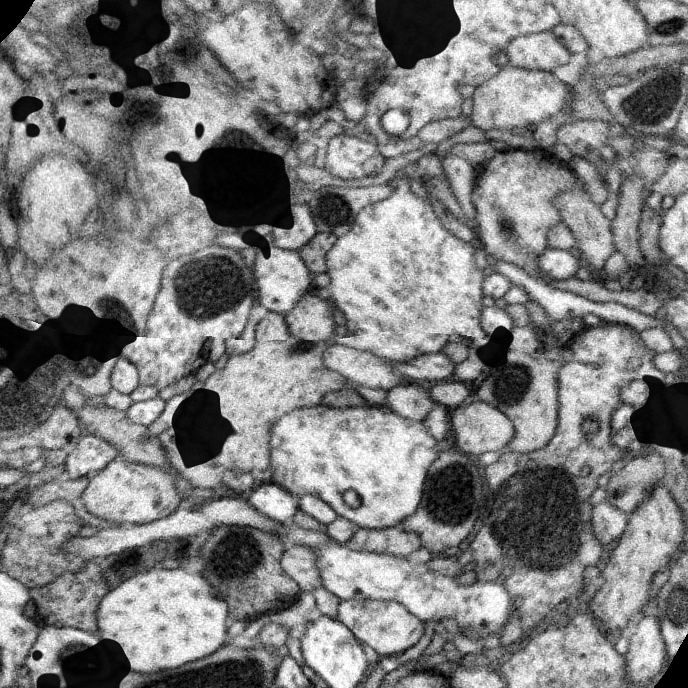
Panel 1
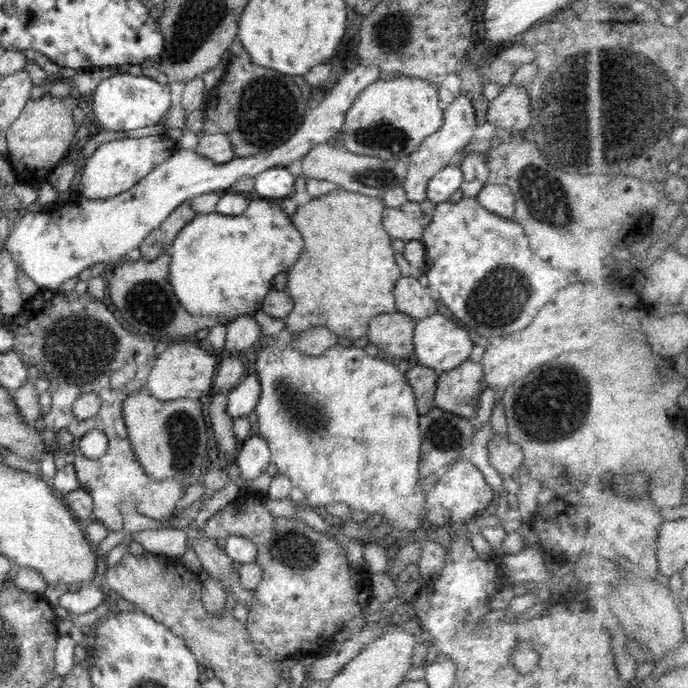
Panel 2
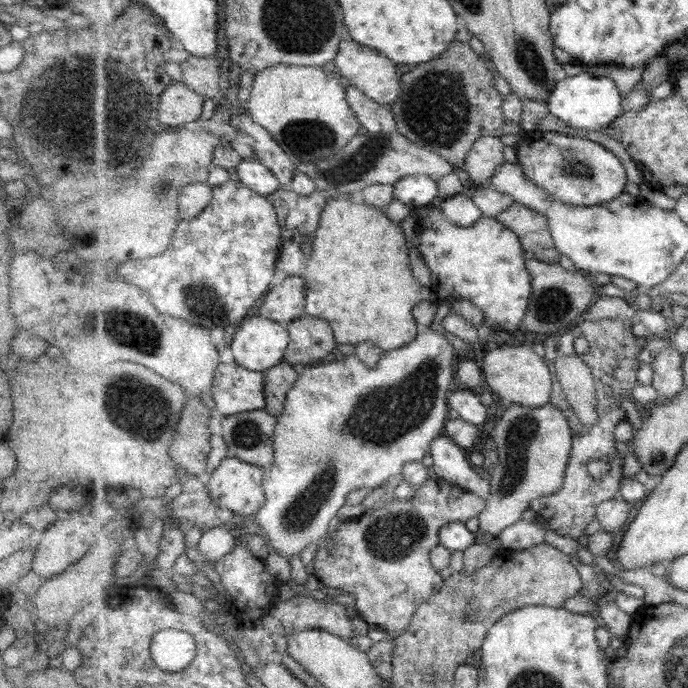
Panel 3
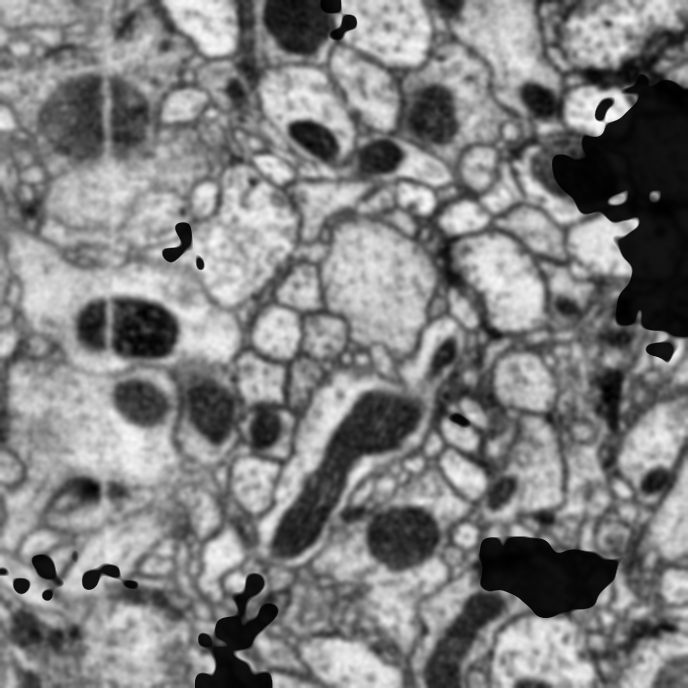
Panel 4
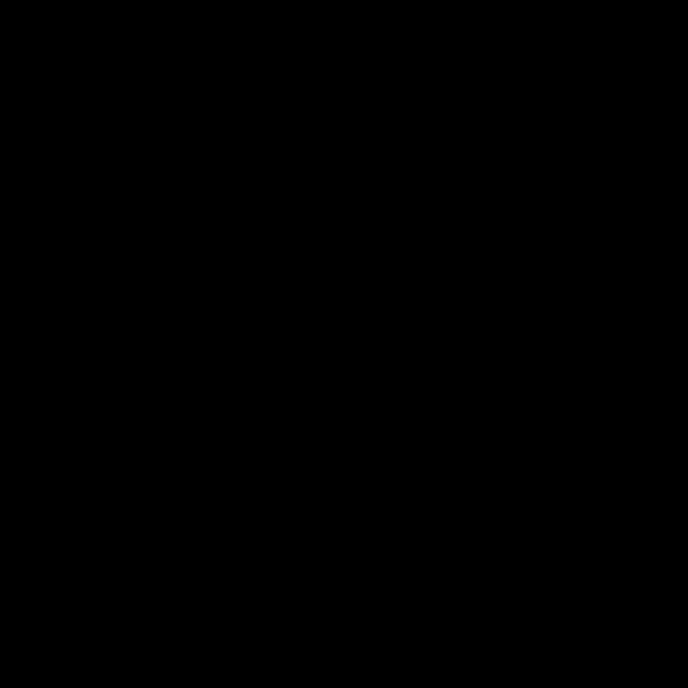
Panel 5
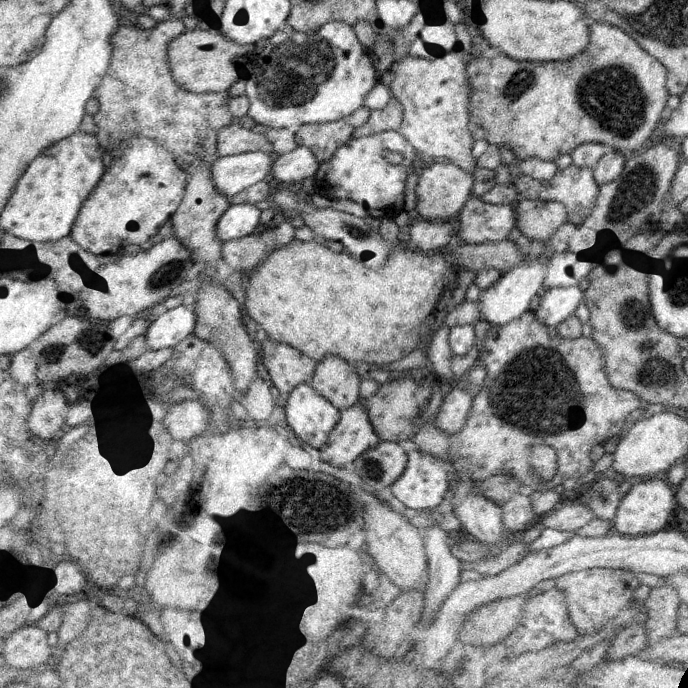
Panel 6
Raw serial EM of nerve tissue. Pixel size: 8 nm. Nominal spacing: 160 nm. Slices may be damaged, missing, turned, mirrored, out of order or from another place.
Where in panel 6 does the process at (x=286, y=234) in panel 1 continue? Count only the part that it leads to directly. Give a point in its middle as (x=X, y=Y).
(x=355, y=431)

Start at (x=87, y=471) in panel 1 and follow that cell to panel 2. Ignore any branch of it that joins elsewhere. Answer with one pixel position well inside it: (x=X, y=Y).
(x=458, y=125)

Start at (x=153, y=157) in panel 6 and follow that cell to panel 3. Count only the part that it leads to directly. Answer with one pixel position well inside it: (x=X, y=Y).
(x=376, y=75)

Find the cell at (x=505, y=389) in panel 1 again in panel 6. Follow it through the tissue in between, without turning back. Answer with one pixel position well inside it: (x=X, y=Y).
(x=540, y=218)

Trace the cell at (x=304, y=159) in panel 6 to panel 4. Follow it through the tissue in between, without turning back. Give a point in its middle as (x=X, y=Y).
(x=468, y=217)

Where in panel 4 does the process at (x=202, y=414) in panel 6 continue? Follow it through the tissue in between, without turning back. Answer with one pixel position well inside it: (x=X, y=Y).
(x=206, y=196)

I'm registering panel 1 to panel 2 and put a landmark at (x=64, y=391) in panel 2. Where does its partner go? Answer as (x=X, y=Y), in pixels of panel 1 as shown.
(x=575, y=484)

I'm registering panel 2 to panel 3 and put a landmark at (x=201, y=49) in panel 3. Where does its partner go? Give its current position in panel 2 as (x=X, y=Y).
(x=485, y=57)

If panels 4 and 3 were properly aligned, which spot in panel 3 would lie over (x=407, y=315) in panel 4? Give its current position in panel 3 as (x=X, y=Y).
(x=398, y=318)

